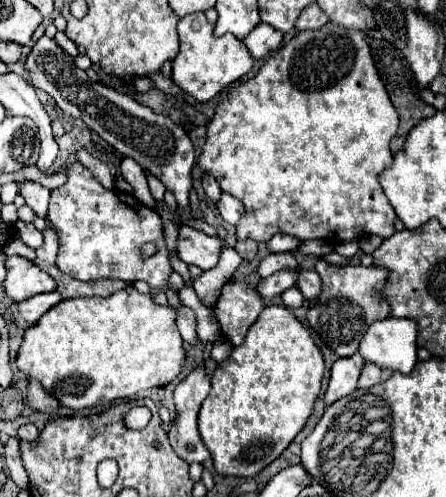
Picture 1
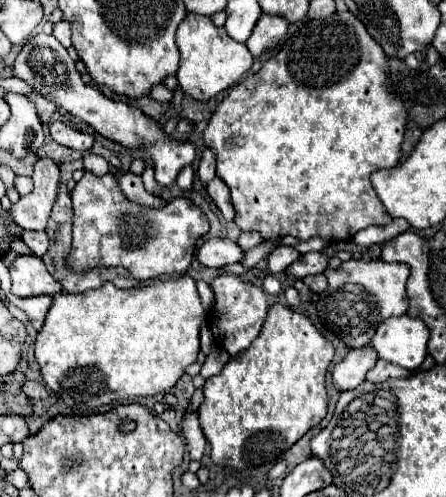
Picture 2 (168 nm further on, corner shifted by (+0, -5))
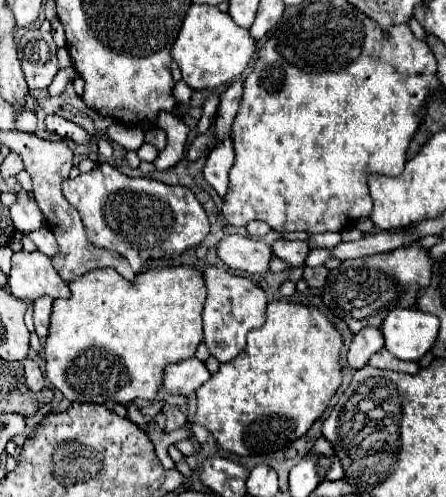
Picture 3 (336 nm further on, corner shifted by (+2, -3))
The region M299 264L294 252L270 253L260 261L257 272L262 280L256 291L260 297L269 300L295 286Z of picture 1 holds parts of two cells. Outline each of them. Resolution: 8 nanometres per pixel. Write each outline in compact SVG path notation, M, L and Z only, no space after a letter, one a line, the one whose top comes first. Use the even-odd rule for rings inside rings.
M294 252L270 253L260 261L257 272L262 279L274 276L277 272L293 272L299 269Z
M298 270L274 273L274 276L259 281L255 287L256 291L264 301L277 295L281 296L284 291L295 286L297 275Z

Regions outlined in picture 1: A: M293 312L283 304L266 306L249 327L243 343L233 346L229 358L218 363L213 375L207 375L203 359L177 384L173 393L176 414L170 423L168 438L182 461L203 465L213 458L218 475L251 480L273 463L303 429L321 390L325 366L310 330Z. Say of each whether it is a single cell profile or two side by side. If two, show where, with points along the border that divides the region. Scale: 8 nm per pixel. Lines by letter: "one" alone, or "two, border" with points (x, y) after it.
A: two, border (212, 375), (210, 377), (210, 388), (202, 400), (197, 414), (198, 434), (211, 457)

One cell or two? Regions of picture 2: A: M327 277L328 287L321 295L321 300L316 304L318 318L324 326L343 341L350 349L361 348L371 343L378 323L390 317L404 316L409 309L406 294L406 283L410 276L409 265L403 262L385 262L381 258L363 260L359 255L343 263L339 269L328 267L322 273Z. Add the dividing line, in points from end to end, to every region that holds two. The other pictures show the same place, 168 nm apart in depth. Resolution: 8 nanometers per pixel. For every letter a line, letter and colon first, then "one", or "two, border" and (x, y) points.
A: one

